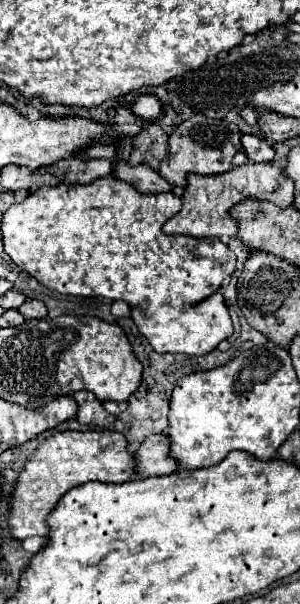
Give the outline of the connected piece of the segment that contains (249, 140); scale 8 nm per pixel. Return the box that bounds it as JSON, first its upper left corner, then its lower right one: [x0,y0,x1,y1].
[242,134,274,162]

